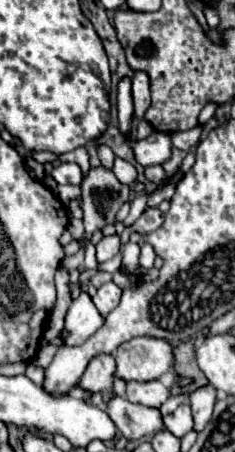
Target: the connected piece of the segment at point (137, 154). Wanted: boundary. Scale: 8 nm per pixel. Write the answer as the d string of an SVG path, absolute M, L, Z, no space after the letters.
M152 132L144 140L136 140L132 144L134 158L140 166L152 166L152 164L164 164L170 158L172 142L170 134L164 132Z

